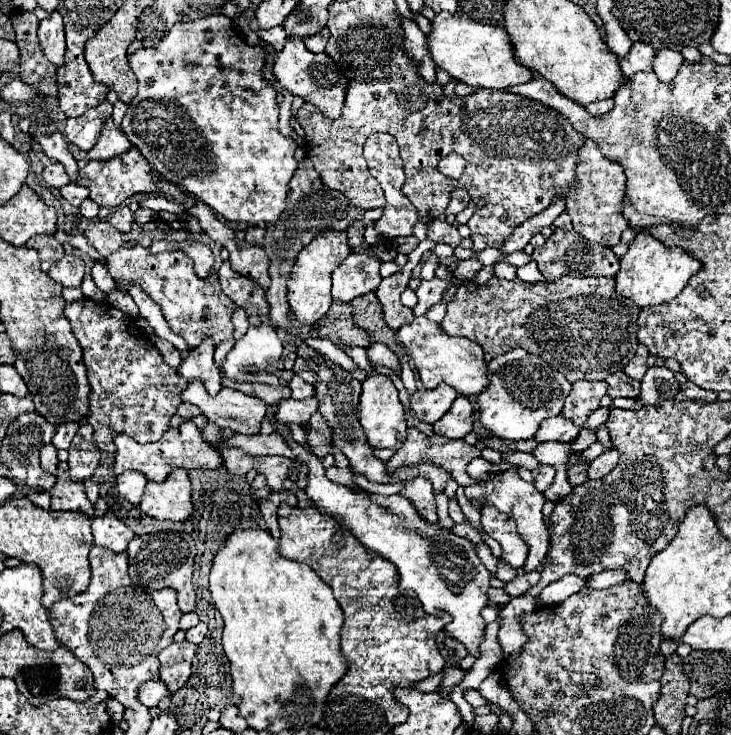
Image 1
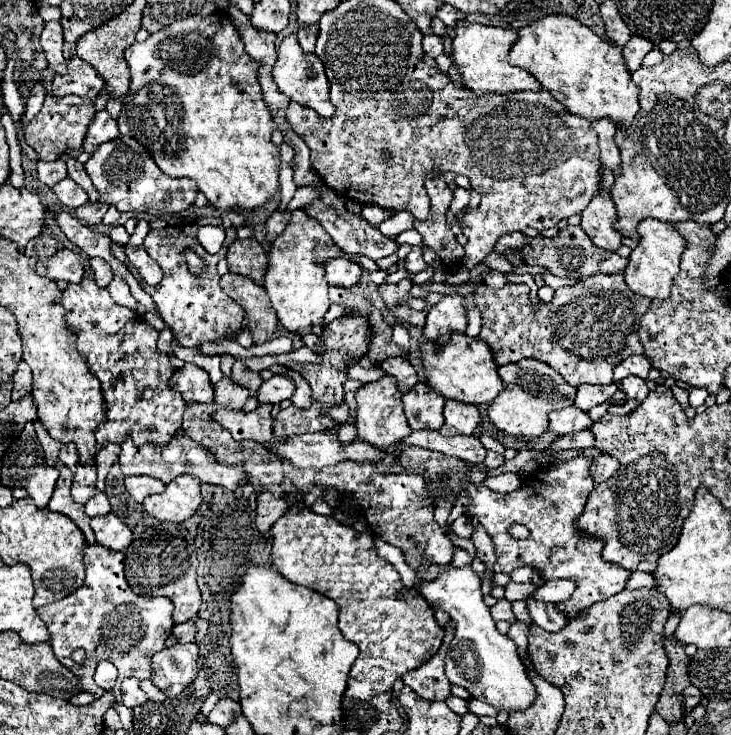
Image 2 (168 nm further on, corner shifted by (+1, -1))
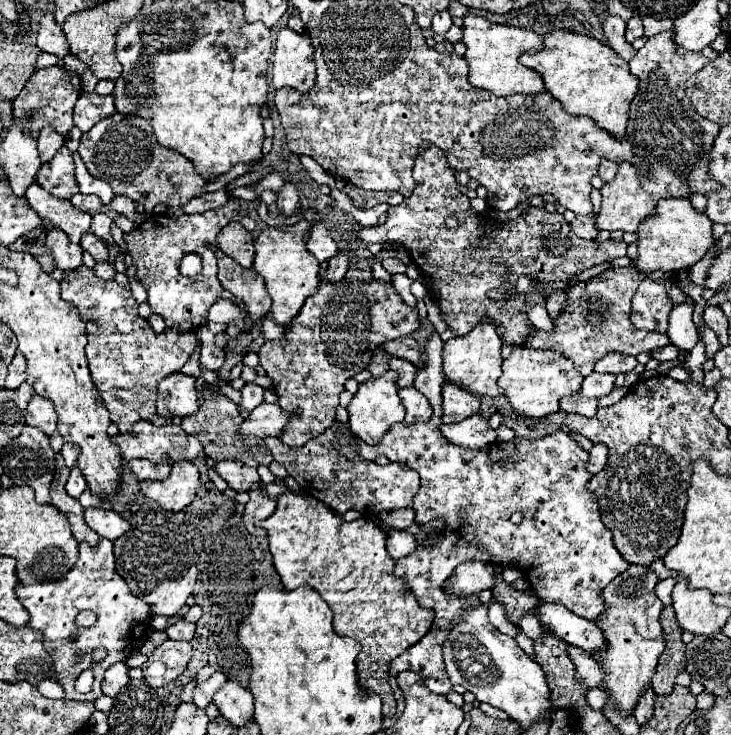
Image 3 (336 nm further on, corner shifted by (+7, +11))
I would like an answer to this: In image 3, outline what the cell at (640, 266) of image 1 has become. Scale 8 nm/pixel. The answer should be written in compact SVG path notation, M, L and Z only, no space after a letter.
M689 198L659 200L657 216L653 216L651 220L645 220L639 226L637 236L639 236L637 240L639 258L635 260L635 268L645 274L655 272L655 270L665 270L665 272L689 270L715 244L713 222L707 218L705 212L695 210Z

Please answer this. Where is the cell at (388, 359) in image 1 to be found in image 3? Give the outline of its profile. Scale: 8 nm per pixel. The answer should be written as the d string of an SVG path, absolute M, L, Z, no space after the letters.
M391 358L389 366L391 366L391 370L395 370L399 374L397 381L399 388L409 387L414 384L417 368L411 362L407 362L403 358Z

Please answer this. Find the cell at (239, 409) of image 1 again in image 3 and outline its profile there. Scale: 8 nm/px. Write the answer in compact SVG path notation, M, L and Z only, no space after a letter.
M263 402L241 424L241 432L245 436L257 436L257 438L281 436L287 428L287 422L289 422L289 414L279 404Z

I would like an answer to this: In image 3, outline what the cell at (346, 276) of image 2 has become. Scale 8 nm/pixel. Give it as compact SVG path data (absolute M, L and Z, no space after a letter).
M313 224L307 230L307 250L319 260L329 260L331 256L337 254L337 244L333 242L333 238L329 236L329 230L323 224Z

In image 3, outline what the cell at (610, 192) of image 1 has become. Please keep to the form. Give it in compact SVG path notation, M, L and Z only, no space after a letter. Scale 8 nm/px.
M575 216L575 220L569 226L583 240L593 240L599 232L595 228L595 216Z

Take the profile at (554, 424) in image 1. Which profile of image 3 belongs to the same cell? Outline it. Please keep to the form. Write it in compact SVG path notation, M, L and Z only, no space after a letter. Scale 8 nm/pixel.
M573 392L571 396L565 396L561 400L561 410L577 412L577 414L583 414L583 416L591 418L591 416L597 414L597 402L599 402L597 398L585 398L579 392Z

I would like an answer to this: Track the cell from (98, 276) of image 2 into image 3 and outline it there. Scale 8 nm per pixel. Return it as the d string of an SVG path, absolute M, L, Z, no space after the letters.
M97 262L93 270L101 280L113 280L115 278L115 266L111 262Z

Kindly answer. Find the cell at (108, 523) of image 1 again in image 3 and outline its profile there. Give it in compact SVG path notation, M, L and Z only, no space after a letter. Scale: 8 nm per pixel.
M87 508L85 510L85 522L91 530L95 530L101 538L117 540L129 530L129 522L123 520L117 512L105 510L105 508Z

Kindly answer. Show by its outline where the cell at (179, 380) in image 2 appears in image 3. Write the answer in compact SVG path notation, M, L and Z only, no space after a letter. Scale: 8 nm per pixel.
M171 374L159 382L159 400L157 400L157 416L191 416L199 408L195 378L185 374Z

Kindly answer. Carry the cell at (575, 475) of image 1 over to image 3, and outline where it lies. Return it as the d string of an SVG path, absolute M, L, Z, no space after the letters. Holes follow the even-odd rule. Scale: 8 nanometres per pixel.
M433 334L425 344L425 366L423 366L423 370L417 370L417 378L415 378L415 388L429 400L433 408L433 416L429 422L413 424L413 426L393 424L387 430L387 434L383 436L383 440L375 446L363 444L363 440L355 438L349 432L343 432L335 444L345 456L359 454L367 460L375 460L377 456L387 456L389 460L407 464L409 468L417 470L421 474L421 488L413 500L415 522L419 526L423 526L435 518L443 520L443 528L431 530L431 532L419 530L415 534L415 540L419 544L417 556L403 558L395 564L395 576L405 578L407 590L417 598L417 602L421 606L435 610L435 622L423 640L419 640L415 646L411 646L407 652L399 654L391 662L391 674L397 676L403 670L411 670L415 674L421 674L431 692L445 696L453 690L453 684L449 684L449 676L445 672L445 664L443 664L443 656L441 656L443 642L445 642L447 634L451 632L451 628L463 622L463 612L481 604L479 596L469 596L465 602L461 598L449 598L441 590L443 580L451 574L451 570L457 564L467 562L467 560L481 560L481 562L499 564L499 566L513 564L519 570L527 572L525 578L527 578L529 586L535 588L535 596L539 600L563 604L571 612L575 612L583 618L591 618L591 620L605 612L605 602L601 598L603 588L615 576L625 572L629 564L623 560L623 556L615 548L611 530L607 530L605 524L601 522L599 502L597 502L595 494L587 490L587 482L591 480L591 474L585 470L585 462L589 458L589 454L583 448L579 448L577 442L569 434L557 430L555 434L549 434L539 440L525 440L525 438L513 438L509 442L497 440L491 446L485 446L481 450L455 446L441 434L441 430L439 430L439 426L443 424L441 422L441 418L443 418L441 386L445 382L443 368L441 368L441 348L443 348L443 342L441 342L439 334ZM511 512L523 514L523 522L519 526L509 520ZM437 532L439 532L439 540L435 544L427 546L425 540L429 540Z

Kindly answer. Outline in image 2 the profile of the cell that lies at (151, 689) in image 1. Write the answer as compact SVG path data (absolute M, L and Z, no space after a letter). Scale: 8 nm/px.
M135 678L123 680L121 692L123 692L123 704L129 708L137 708L137 706L143 706L147 702L145 692L139 688L139 680L135 680Z

